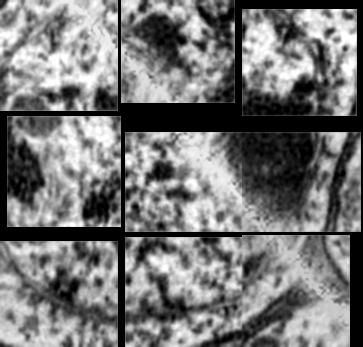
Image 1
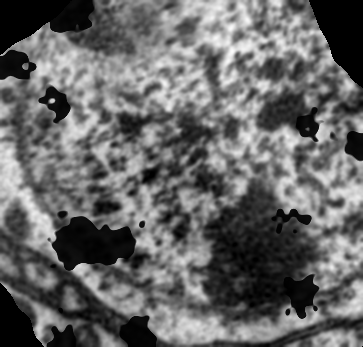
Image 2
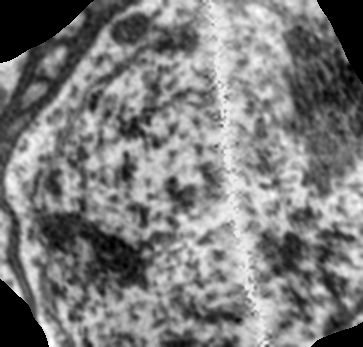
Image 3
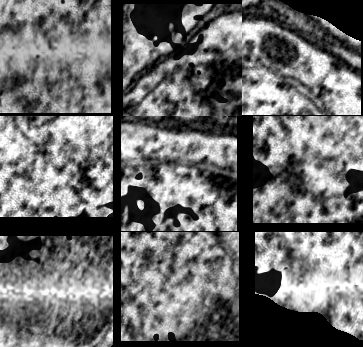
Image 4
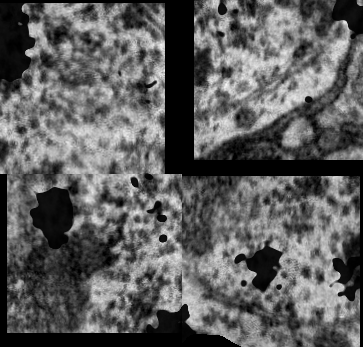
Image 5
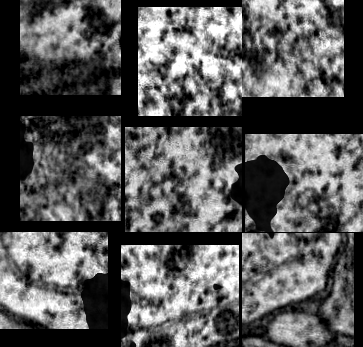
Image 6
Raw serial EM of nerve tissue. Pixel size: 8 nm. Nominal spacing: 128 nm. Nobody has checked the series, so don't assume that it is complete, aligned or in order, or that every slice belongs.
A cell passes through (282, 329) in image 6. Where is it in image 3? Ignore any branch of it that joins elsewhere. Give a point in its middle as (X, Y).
(51, 62)

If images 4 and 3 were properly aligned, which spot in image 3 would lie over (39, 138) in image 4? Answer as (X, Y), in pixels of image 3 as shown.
(159, 174)

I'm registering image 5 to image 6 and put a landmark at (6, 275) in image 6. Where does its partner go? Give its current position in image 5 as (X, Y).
(194, 293)

